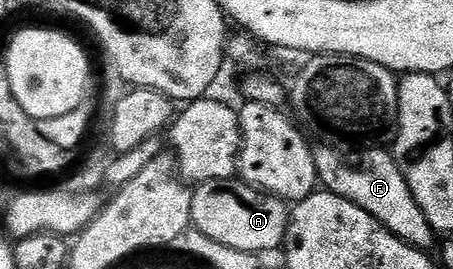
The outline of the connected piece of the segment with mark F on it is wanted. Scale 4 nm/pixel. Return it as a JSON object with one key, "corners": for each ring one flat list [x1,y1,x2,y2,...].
{"corners":[[318,144,313,150,315,155,315,171,317,180,328,192,339,195,367,211,380,225,387,227,401,241,422,251,432,250,435,234,431,223,419,211,419,203,415,203,415,195,411,195,411,187,407,187,407,179,403,179,403,171,399,171,397,160,388,148,370,149,364,154,365,162,361,169,341,161,342,154,333,146]]}

